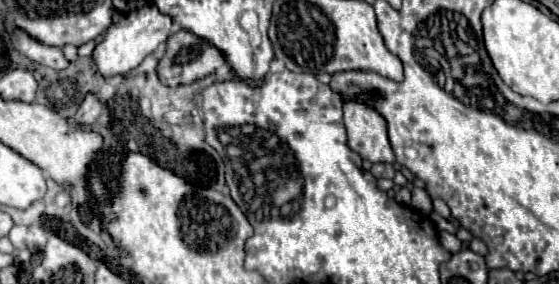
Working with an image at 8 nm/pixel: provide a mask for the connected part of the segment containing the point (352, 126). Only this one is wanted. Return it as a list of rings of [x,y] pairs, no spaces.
[[[344,103],[344,125],[348,131],[348,147],[356,151],[362,159],[368,159],[370,163],[394,163],[394,151],[388,141],[386,121],[368,105],[362,103]]]

